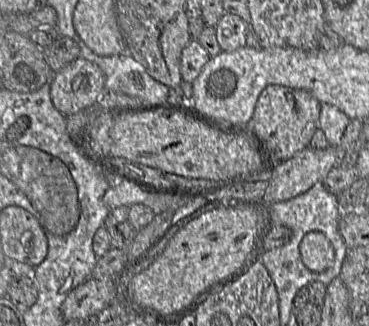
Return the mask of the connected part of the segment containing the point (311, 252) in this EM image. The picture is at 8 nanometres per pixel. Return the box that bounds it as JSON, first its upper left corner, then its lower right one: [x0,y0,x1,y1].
[300,231,335,272]

